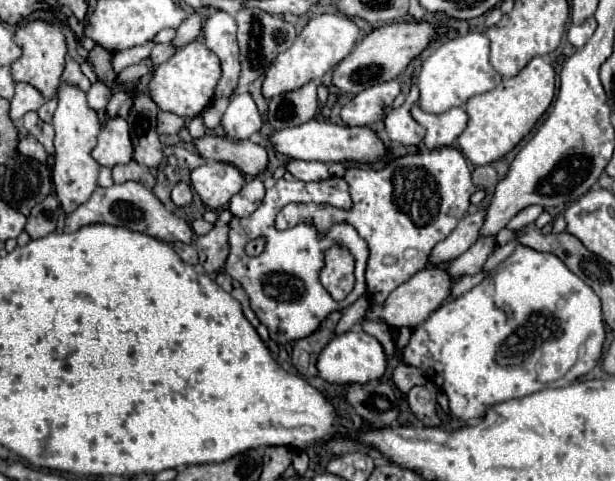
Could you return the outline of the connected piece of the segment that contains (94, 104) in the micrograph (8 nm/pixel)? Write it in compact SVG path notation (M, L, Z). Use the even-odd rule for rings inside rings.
M95 83L95 85L91 85L91 89L89 89L89 93L87 93L87 103L89 103L89 107L93 109L93 111L97 111L97 113L101 113L105 107L107 107L107 101L111 99L111 89L107 87L107 85L103 85L103 83Z

